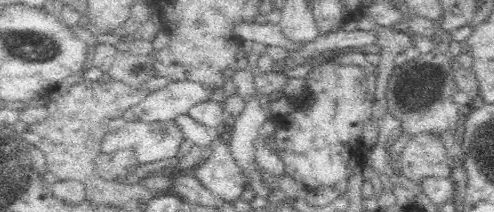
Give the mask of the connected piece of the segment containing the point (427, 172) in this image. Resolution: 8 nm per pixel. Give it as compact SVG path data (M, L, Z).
M435 133L415 135L398 154L402 175L418 184L429 177L447 178L452 170L447 160L447 149Z

